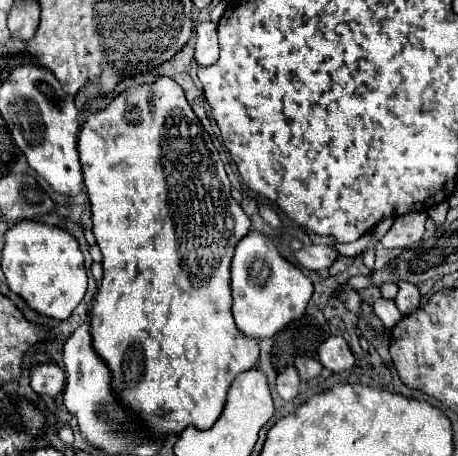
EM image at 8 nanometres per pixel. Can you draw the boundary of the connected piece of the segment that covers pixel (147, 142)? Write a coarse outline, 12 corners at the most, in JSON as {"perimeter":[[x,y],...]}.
{"perimeter":[[172,78],[84,112],[90,334],[152,438],[220,416],[250,218]]}

